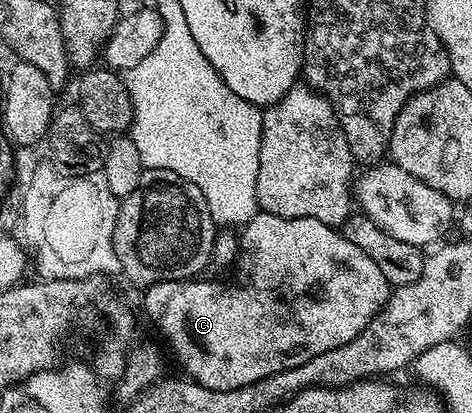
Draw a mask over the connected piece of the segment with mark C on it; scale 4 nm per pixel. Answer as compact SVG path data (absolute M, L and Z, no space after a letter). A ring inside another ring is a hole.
M258 213L247 221L247 225L242 227L238 235L239 256L237 265L234 267L235 279L232 282L199 282L203 280L184 280L182 282L158 282L146 287L143 294L143 310L151 317L151 322L163 333L165 341L171 345L171 350L175 353L175 358L179 361L179 366L184 375L190 381L201 384L205 388L214 390L228 390L229 388L241 388L253 384L257 380L265 380L274 374L285 372L289 368L297 368L305 364L305 360L313 360L313 356L321 356L321 352L329 352L341 344L349 344L353 336L357 336L383 310L383 305L387 302L387 297L392 292L392 285L381 276L381 268L357 248L357 244L349 241L336 227L326 226L321 220L312 218L286 218L276 214Z

